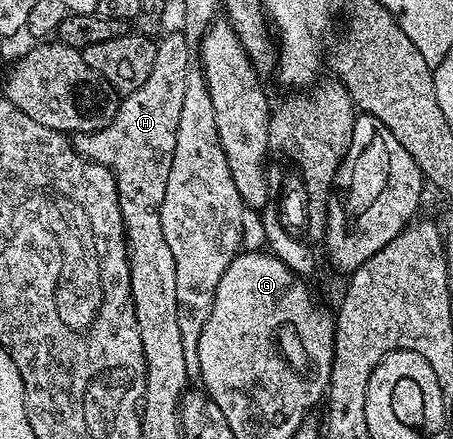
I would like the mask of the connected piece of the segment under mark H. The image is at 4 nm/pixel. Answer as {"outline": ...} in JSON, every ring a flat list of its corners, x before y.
{"outline":[[168,32,157,41,152,73,139,90,127,93,121,99,113,122,96,132,75,133,72,138,74,148,83,159,110,169,118,191,122,184,158,184,158,176,168,176,171,170,192,48,184,32]]}

